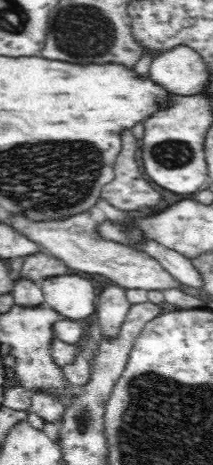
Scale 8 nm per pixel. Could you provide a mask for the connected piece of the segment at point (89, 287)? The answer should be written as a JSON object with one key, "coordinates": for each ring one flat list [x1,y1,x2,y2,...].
{"coordinates":[[50,276,42,279,39,286,43,292,44,304,53,308,61,318,85,323,85,319,95,312,94,284,82,276]]}

